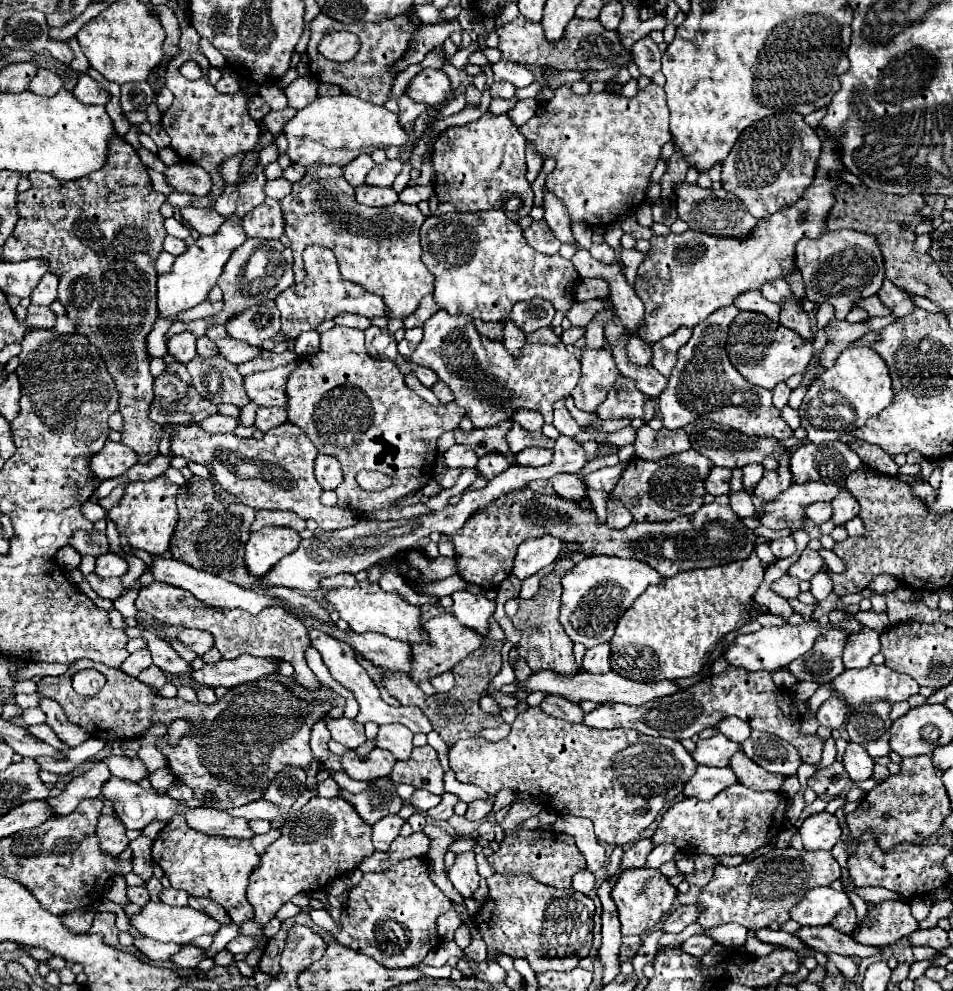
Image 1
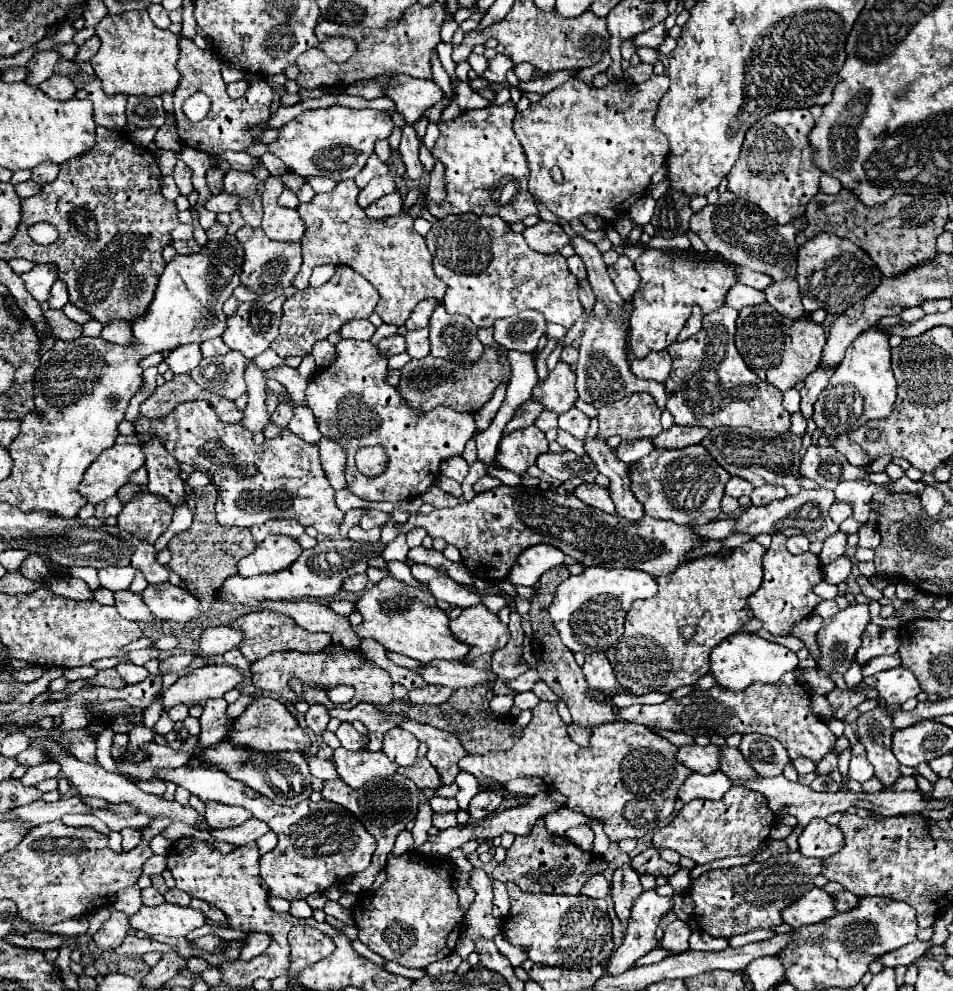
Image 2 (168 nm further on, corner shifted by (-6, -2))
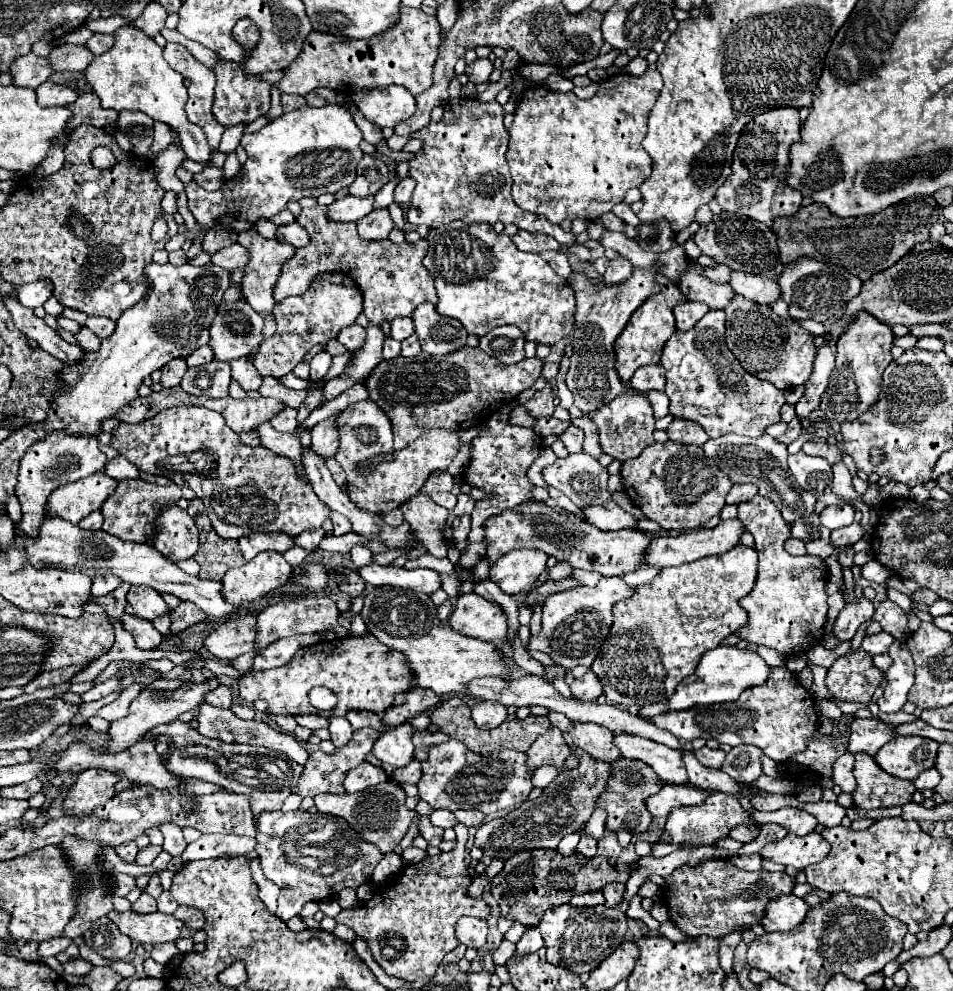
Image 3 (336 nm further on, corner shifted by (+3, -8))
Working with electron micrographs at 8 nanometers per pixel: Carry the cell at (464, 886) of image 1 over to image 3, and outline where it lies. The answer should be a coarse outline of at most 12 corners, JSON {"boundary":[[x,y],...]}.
{"boundary":[[479,917],[457,921],[457,939],[481,949],[487,941],[487,921]]}

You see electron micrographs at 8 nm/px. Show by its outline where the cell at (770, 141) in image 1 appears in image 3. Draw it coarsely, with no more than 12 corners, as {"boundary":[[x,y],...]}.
{"boundary":[[771,109],[745,125],[723,211],[771,227],[799,211],[787,183],[799,111]]}

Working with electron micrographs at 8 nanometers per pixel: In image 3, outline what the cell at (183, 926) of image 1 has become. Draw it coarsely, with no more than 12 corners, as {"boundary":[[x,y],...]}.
{"boundary":[[135,911],[107,917],[141,945],[177,941],[183,921]]}

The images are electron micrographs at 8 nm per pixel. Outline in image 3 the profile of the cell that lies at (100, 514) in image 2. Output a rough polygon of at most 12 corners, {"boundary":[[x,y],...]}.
{"boundary":[[101,511],[79,521],[81,529],[101,529]]}

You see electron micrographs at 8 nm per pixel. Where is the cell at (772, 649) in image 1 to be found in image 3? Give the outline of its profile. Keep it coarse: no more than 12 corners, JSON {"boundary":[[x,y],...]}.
{"boundary":[[719,645],[669,699],[671,711],[737,701],[771,667],[749,649]]}

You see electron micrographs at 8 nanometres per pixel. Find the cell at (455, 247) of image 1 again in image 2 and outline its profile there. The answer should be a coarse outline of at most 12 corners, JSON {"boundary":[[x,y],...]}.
{"boundary":[[498,215],[426,235],[446,311],[476,327],[534,309],[570,329],[584,307],[560,253]]}

